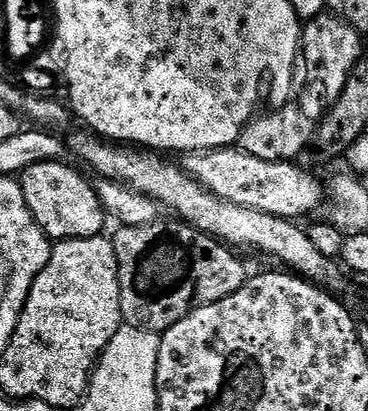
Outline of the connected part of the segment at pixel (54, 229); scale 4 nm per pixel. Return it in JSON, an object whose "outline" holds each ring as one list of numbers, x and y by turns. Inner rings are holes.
{"outline":[[68,161,44,162,43,164,31,164,19,176,23,196,27,200,27,208,31,208,31,216,43,228,43,232,50,240,64,240,66,238,96,238,102,233,101,230,107,223,105,209,101,207,101,201,97,195,94,183,88,182,73,166,68,166]]}

